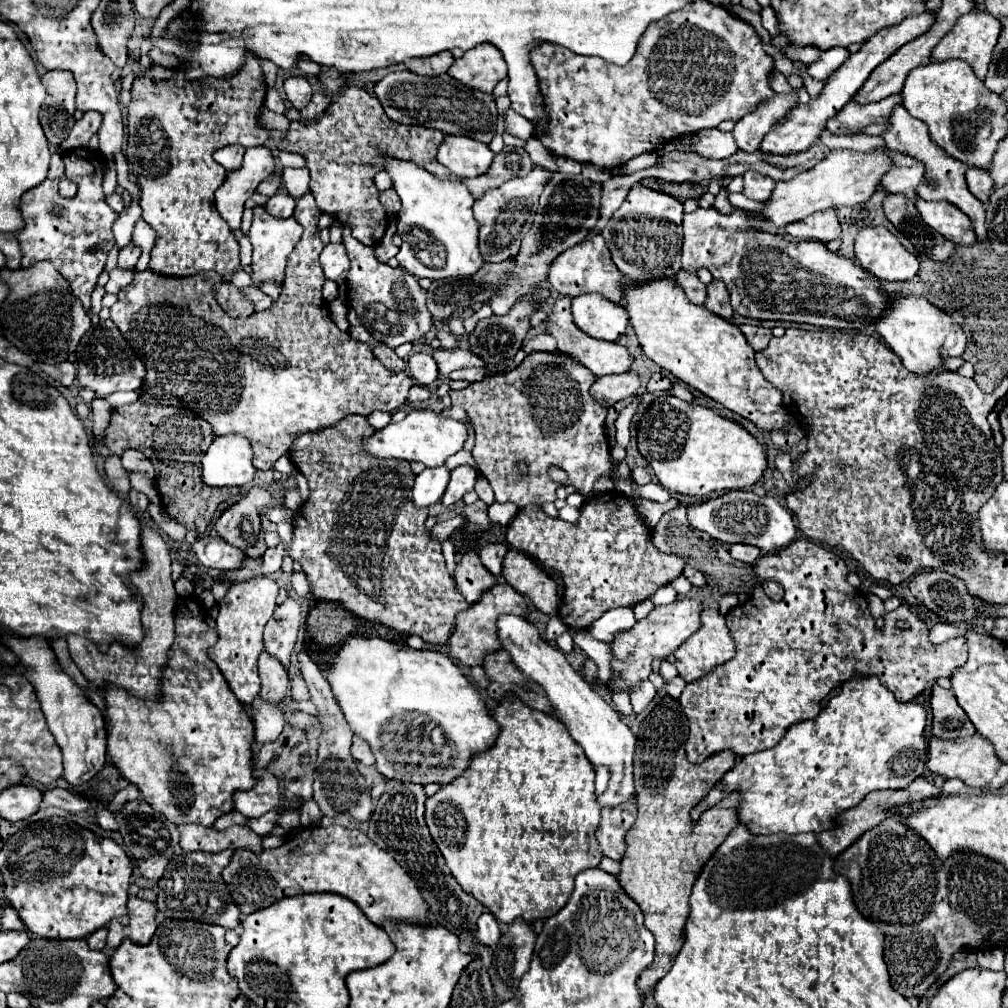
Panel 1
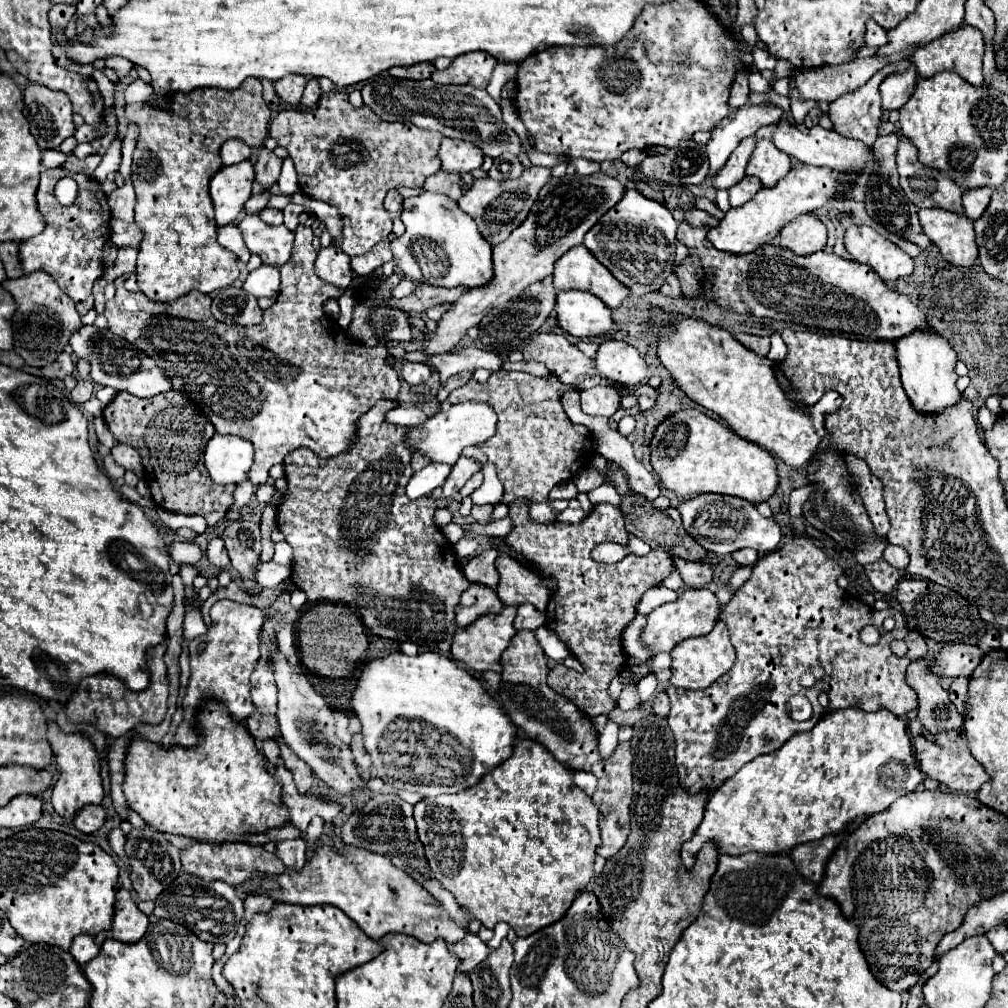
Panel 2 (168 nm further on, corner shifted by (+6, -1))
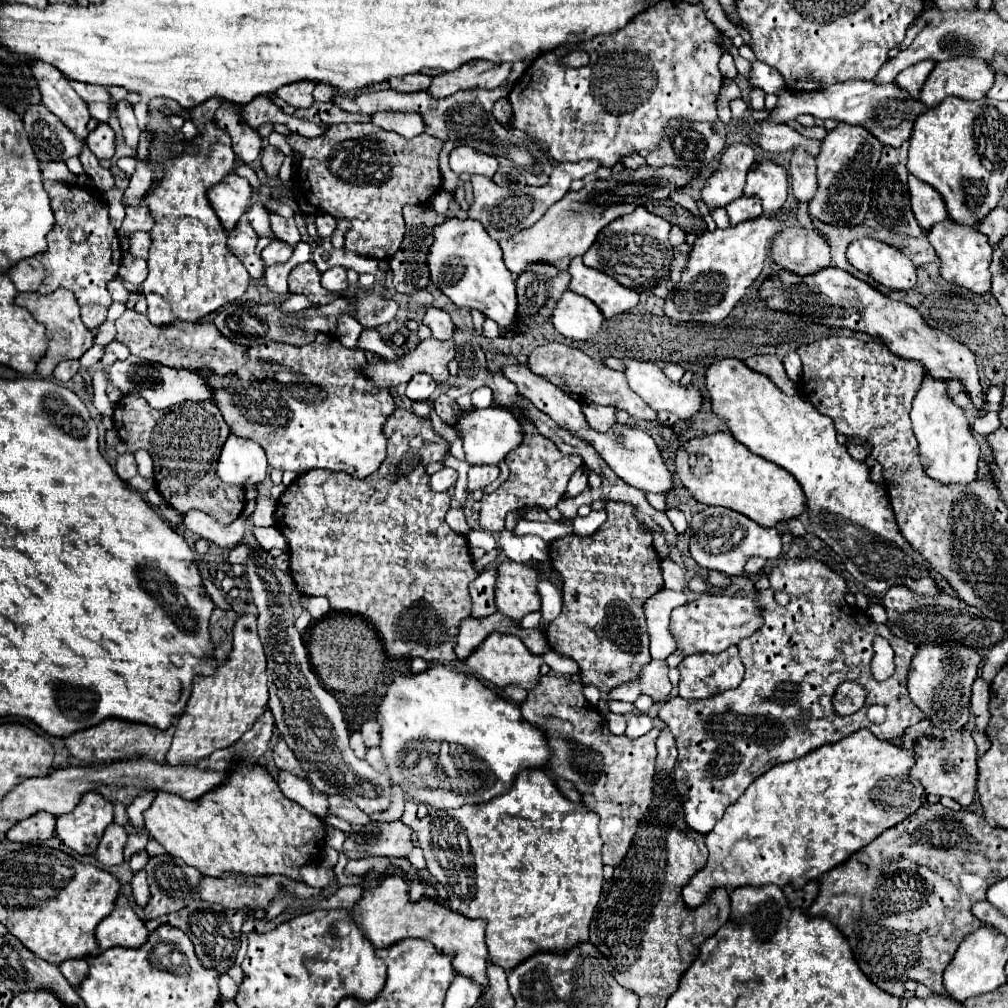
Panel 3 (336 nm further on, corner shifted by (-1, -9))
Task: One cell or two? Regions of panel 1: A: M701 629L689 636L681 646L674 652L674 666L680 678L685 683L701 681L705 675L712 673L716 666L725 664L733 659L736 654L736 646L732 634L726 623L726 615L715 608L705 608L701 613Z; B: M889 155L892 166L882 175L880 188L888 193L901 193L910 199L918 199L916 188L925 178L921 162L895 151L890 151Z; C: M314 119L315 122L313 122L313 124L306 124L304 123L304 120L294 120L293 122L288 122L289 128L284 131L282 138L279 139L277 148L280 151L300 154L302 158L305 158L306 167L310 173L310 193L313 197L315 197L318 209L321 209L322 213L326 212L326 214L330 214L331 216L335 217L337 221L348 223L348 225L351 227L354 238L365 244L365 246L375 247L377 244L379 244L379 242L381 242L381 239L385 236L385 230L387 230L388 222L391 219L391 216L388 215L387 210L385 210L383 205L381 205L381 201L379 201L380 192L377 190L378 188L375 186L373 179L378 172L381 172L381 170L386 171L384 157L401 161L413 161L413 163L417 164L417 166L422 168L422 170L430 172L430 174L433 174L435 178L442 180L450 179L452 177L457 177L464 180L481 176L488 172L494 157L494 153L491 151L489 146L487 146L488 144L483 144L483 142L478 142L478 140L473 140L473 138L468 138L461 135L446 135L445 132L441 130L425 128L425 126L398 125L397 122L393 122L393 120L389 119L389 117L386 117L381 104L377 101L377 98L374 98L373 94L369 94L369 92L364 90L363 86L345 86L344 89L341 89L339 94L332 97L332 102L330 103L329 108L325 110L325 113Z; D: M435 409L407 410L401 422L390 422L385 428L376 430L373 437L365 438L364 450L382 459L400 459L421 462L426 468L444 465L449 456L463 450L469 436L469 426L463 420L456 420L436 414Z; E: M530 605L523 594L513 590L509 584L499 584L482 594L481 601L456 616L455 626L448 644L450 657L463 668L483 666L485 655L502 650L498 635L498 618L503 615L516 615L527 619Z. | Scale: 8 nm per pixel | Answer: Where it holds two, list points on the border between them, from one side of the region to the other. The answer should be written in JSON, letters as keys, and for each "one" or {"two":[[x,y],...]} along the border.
{"A":"one","B":"one","C":{"two":[[446,135],[437,148],[436,158],[449,170],[452,176]]},"D":"one","E":"one"}

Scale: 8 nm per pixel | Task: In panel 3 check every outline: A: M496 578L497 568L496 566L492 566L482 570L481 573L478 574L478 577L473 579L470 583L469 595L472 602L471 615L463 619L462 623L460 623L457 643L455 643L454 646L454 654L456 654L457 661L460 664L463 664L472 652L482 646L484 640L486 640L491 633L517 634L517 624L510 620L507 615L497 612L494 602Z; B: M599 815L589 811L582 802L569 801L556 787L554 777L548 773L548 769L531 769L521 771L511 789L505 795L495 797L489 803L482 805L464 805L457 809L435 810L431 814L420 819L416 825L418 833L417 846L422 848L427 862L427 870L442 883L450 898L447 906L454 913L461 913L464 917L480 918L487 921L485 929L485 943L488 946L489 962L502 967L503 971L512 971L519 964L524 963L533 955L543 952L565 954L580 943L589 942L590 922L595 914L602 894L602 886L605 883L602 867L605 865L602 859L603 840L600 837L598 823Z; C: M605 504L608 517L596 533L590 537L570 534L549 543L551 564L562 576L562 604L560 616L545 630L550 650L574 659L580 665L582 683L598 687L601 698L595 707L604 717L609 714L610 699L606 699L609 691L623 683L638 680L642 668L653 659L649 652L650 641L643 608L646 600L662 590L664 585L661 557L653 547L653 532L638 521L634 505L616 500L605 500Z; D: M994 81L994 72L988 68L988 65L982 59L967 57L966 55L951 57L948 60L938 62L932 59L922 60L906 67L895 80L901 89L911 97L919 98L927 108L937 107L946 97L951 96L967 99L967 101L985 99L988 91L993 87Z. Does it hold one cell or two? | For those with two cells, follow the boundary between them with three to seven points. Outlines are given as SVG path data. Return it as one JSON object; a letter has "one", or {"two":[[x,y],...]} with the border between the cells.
{"A":{"two":[[497,612],[480,617],[469,616]]},"B":"one","C":"one","D":{"two":[[937,62],[923,82],[919,90],[919,97]]}}

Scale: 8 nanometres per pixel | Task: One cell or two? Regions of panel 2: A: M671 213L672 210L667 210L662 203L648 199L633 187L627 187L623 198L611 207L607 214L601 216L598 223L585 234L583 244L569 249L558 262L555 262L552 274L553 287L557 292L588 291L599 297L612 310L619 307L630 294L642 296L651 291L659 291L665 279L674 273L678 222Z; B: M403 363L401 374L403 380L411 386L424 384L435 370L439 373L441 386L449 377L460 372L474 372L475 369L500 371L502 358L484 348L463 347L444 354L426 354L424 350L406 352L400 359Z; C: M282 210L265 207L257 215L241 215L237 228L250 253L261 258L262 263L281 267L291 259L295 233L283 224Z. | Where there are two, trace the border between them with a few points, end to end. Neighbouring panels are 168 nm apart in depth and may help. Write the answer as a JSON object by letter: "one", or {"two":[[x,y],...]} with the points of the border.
{"A":{"two":[[582,244],[606,268],[630,293]]},"B":{"two":[[404,364],[407,360],[421,361],[425,362],[432,370]]},"C":{"two":[[259,214],[258,216],[269,224],[282,224]]}}

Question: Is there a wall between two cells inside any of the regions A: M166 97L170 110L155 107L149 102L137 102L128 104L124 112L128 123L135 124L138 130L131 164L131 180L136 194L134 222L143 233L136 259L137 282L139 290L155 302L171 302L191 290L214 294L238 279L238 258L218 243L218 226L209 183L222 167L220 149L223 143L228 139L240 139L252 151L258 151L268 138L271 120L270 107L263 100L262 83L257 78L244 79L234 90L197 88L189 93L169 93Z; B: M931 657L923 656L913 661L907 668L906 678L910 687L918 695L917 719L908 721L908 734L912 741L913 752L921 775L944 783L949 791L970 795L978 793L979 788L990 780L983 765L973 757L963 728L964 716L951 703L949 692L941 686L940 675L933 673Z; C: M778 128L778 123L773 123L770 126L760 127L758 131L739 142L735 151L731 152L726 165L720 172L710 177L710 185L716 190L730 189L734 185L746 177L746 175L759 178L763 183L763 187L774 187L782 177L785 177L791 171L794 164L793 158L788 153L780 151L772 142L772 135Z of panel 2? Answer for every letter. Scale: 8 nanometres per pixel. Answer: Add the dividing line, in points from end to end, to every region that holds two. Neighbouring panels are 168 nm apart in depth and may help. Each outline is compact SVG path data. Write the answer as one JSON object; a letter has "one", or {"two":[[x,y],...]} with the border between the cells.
{"A":"one","B":{"two":[[918,718],[933,734],[942,730],[962,728]]},"C":{"two":[[755,133],[755,145],[747,160],[746,174]]}}

